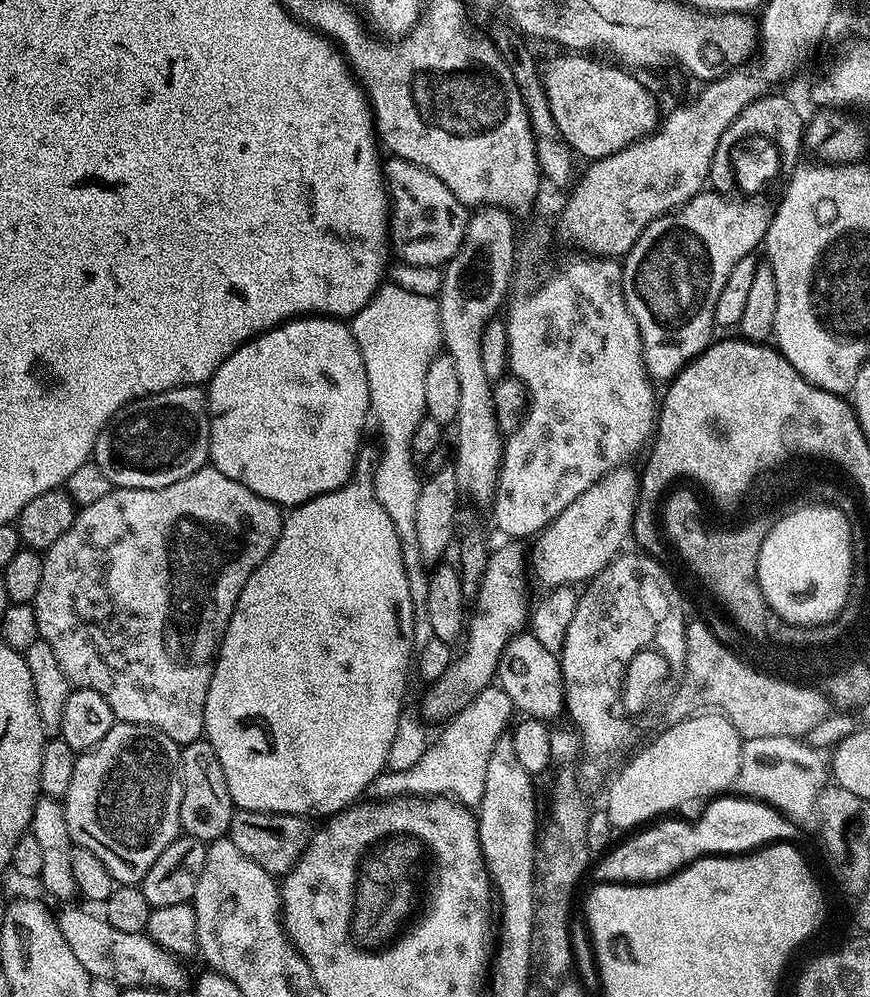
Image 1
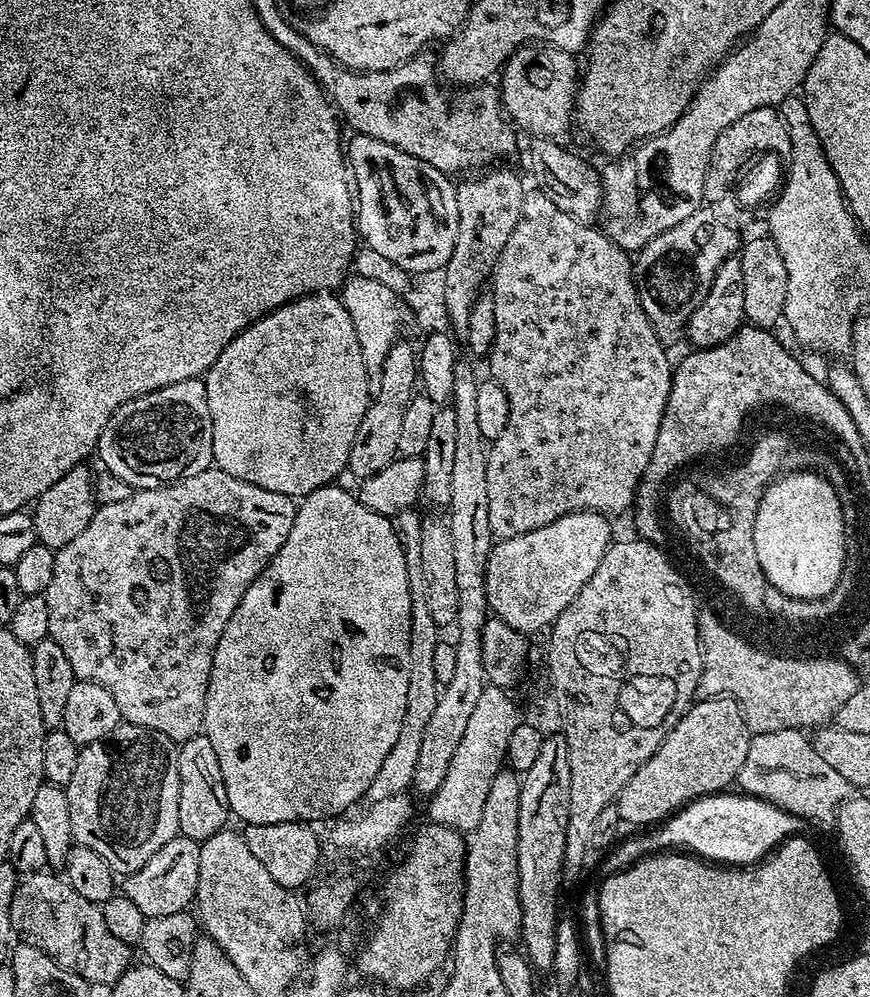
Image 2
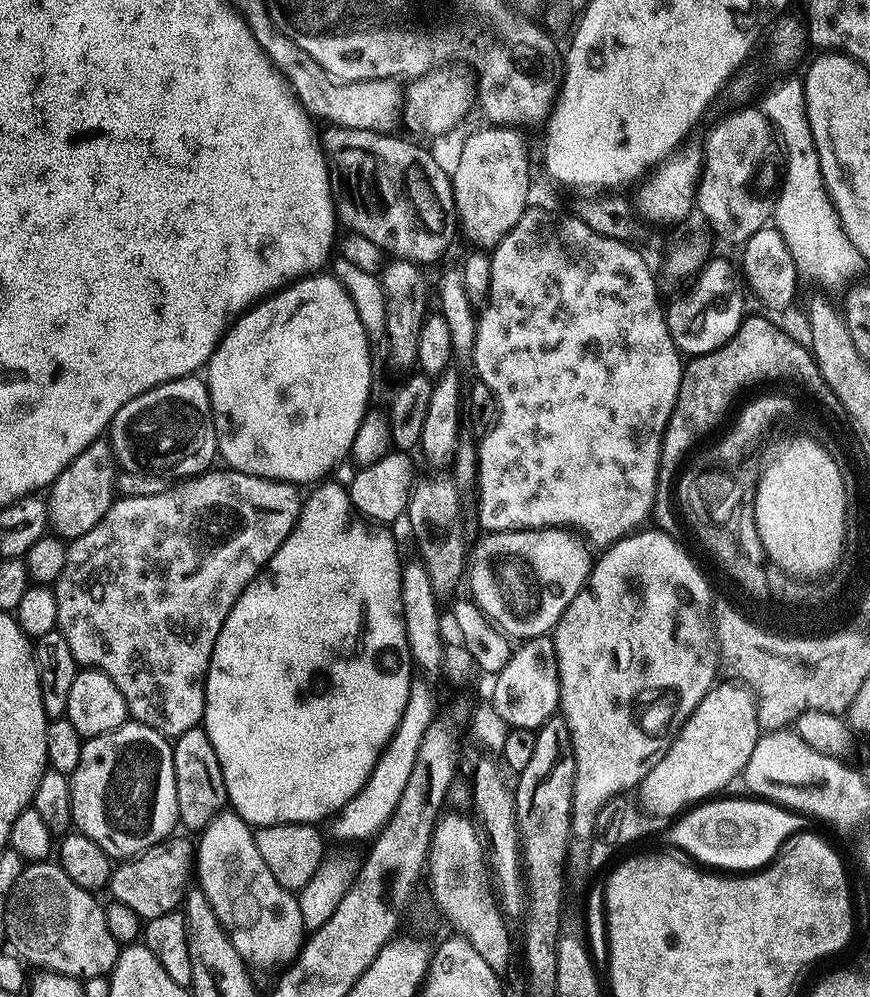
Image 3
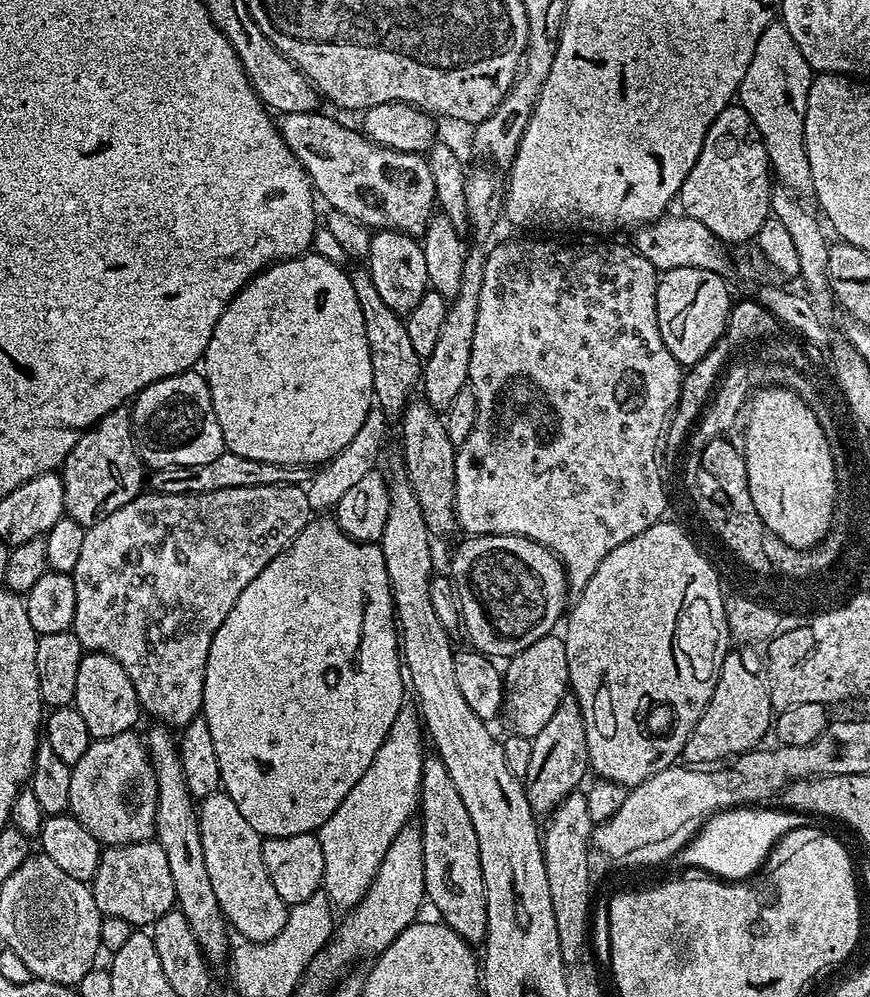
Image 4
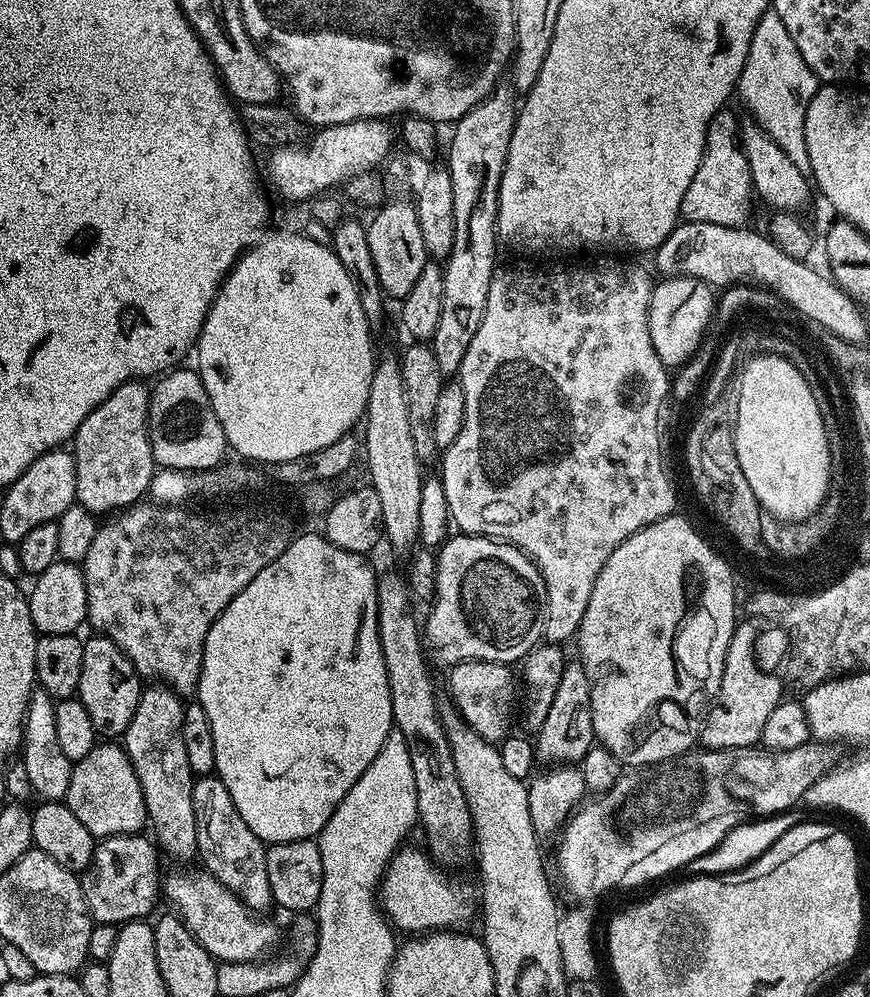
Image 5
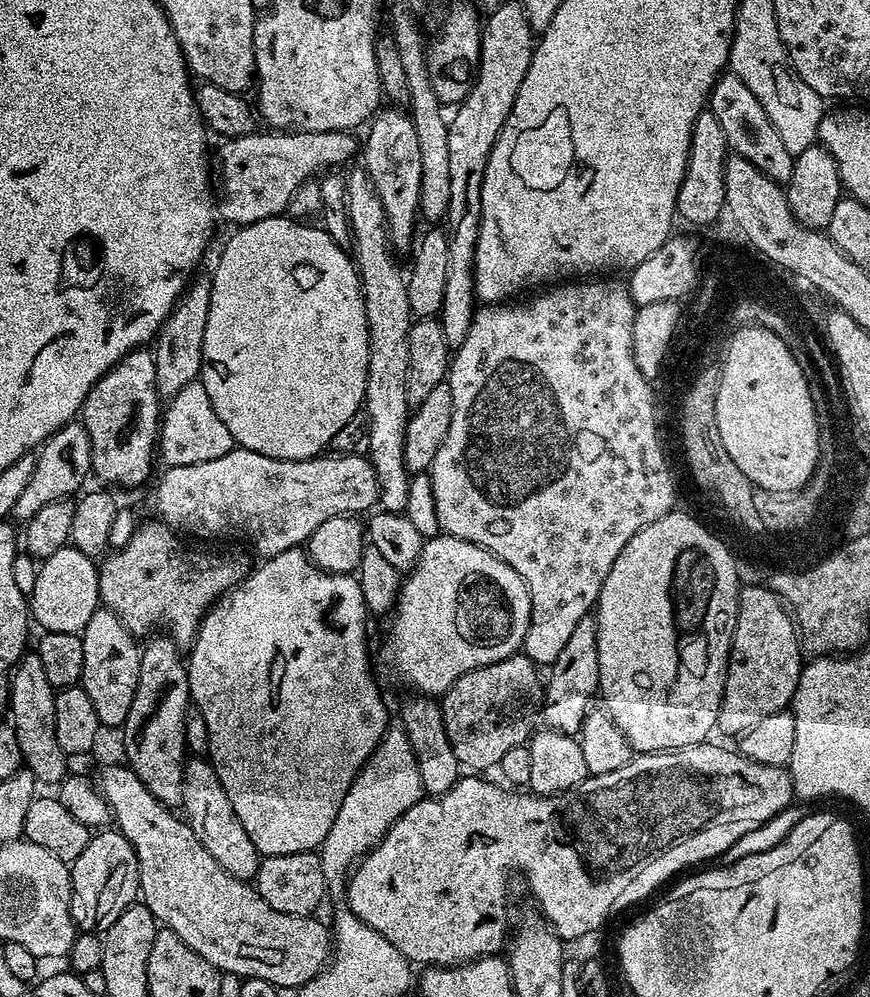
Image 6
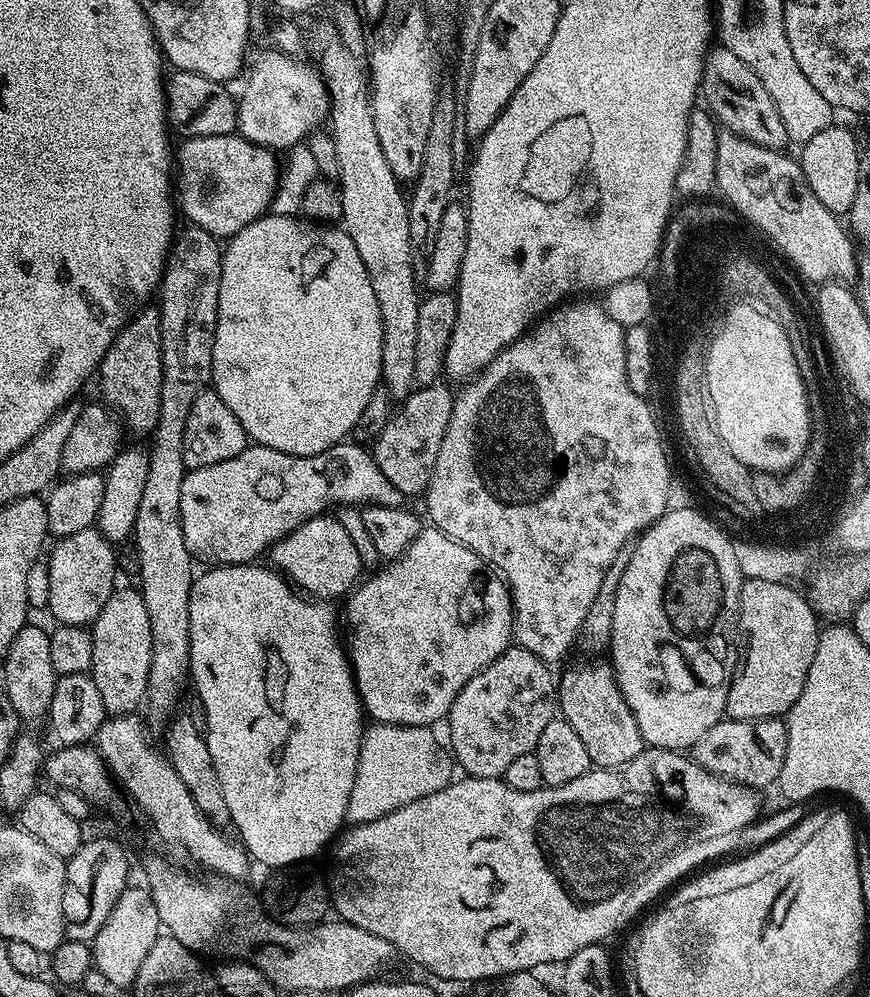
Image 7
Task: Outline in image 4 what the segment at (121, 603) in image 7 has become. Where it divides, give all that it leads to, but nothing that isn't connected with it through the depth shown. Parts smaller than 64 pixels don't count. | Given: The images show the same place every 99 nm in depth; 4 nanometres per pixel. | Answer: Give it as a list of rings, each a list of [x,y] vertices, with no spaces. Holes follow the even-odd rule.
[[[85,651],[78,666],[78,687],[74,690],[74,706],[78,714],[82,714],[82,722],[86,722],[86,730],[90,730],[93,740],[133,731],[132,720],[142,716],[134,682],[130,682],[126,670],[122,670],[117,660],[101,652]]]

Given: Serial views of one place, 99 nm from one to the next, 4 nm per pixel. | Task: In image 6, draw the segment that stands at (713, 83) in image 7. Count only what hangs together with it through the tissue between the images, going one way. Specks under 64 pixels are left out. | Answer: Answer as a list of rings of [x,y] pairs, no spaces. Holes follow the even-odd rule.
[[[731,70],[721,74],[712,88],[707,107],[711,109],[722,126],[727,147],[735,155],[746,158],[748,162],[754,162],[754,166],[758,166],[774,181],[788,181],[792,173],[794,157],[790,154],[790,150],[786,150],[778,130],[774,130],[774,122],[770,122],[770,114],[766,114],[766,110],[762,108],[762,102],[758,102],[758,98],[751,92],[750,86],[742,82],[742,78],[735,76]]]

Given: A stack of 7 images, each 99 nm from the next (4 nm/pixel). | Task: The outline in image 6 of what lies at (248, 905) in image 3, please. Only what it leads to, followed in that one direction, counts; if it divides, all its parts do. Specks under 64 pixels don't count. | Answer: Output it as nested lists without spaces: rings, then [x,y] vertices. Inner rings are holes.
[[[192,758],[185,763],[182,798],[183,815],[194,834],[198,834],[202,846],[210,850],[210,858],[214,858],[214,862],[218,862],[218,866],[222,866],[226,874],[245,882],[255,881],[262,859],[260,851],[254,846],[254,842],[250,842],[250,834],[246,834],[242,822],[238,822],[238,814],[234,814],[234,806],[230,806],[230,798],[226,798],[226,790],[211,759]]]

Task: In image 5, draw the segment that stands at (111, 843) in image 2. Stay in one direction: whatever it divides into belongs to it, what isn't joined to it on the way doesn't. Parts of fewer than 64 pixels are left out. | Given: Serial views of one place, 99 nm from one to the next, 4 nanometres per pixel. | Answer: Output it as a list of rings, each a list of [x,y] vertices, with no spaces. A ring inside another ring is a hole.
[[[100,742],[95,748],[90,750],[90,754],[86,754],[86,758],[75,761],[72,765],[72,773],[70,774],[70,786],[66,790],[63,803],[67,804],[70,810],[74,810],[74,814],[78,817],[78,822],[82,822],[82,826],[86,826],[86,830],[90,830],[90,834],[97,838],[105,836],[131,836],[141,831],[140,827],[145,827],[148,824],[148,811],[146,810],[146,802],[142,794],[142,786],[138,782],[138,774],[134,772],[134,766],[130,762],[128,755],[124,753],[123,747],[116,742]]]

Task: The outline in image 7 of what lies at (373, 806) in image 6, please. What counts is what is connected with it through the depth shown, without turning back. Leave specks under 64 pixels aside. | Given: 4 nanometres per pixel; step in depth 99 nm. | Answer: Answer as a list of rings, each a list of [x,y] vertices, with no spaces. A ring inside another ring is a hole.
[[[369,723],[360,740],[360,757],[354,774],[354,786],[350,786],[350,802],[346,806],[346,820],[349,825],[374,822],[410,802],[444,787],[446,777],[440,773],[440,748],[432,737],[433,729],[425,726],[414,728],[401,724]]]

